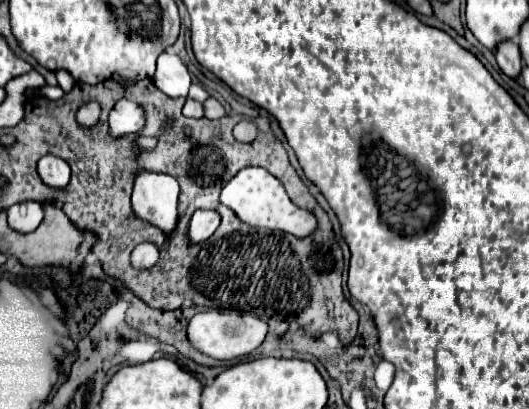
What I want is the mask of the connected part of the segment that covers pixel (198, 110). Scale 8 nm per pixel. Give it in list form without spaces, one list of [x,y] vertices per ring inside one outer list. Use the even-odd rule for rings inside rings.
[[[187,98],[185,106],[183,106],[183,116],[191,116],[191,118],[201,118],[203,116],[203,104],[193,100],[193,98]]]

